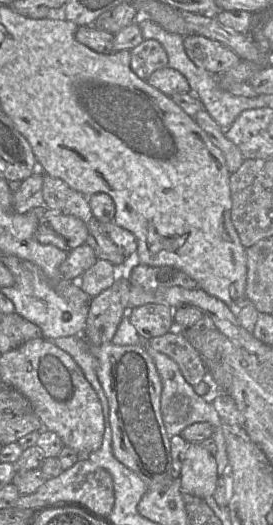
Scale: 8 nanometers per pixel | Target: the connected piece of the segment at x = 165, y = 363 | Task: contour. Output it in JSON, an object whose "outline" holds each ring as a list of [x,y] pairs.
{"outline":[[[141,341],[139,344],[145,348],[146,352],[153,359],[162,381],[160,408],[162,420],[168,437],[171,438],[173,436],[180,435],[186,427],[194,423],[210,423],[214,428],[214,432],[211,437],[217,446],[217,451],[214,455],[217,464],[217,475],[218,477],[222,476],[224,473],[228,472],[228,458],[224,436],[226,425],[219,417],[217,411],[210,403],[209,399],[199,396],[194,391],[194,387],[185,380],[177,363],[174,360],[172,360],[167,355],[154,350],[148,345],[148,342],[146,341]]]}

